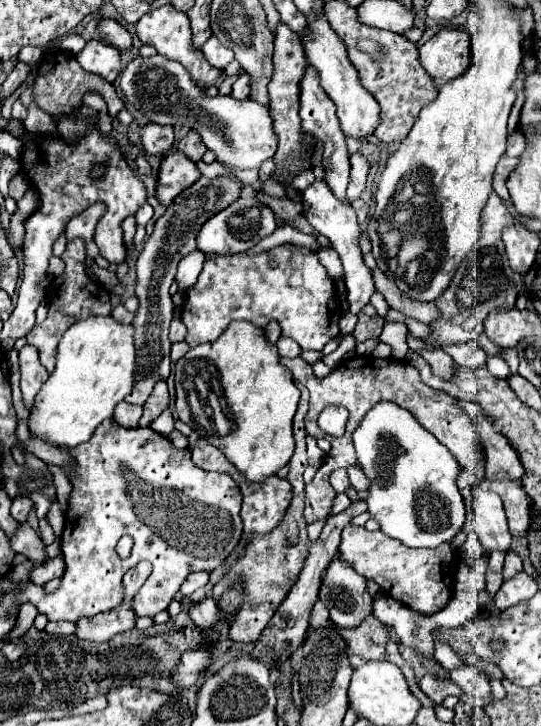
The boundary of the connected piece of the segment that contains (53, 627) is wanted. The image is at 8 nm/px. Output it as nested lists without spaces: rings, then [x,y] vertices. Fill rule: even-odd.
[[[49,621],[46,625],[46,631],[50,635],[72,635],[75,633],[75,622],[68,621]]]

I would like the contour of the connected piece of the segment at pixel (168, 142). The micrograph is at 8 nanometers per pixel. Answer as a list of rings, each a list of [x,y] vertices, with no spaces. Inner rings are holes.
[[[144,125],[142,127],[142,143],[144,143],[144,151],[148,155],[156,155],[156,157],[164,157],[170,147],[174,145],[174,129],[170,125],[162,127],[162,125]]]

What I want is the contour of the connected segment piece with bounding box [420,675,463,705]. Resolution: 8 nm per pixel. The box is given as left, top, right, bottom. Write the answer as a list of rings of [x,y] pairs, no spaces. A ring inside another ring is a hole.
[[[424,675],[422,677],[422,681],[420,681],[420,687],[422,687],[422,691],[430,697],[430,699],[434,699],[438,705],[441,705],[443,700],[447,696],[461,696],[463,691],[450,679],[446,679],[444,681],[440,679],[436,679],[436,677],[432,677],[432,675]]]

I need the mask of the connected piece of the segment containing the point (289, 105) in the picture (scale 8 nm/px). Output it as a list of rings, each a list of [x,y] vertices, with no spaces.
[[[280,23],[276,29],[272,61],[274,61],[274,75],[268,83],[268,99],[270,99],[272,127],[274,127],[274,133],[278,135],[278,151],[276,151],[274,159],[276,159],[276,167],[280,167],[282,161],[286,157],[290,157],[290,153],[294,153],[294,145],[298,145],[298,133],[302,133],[300,117],[298,117],[298,81],[302,79],[302,73],[306,67],[302,41],[284,23]]]

